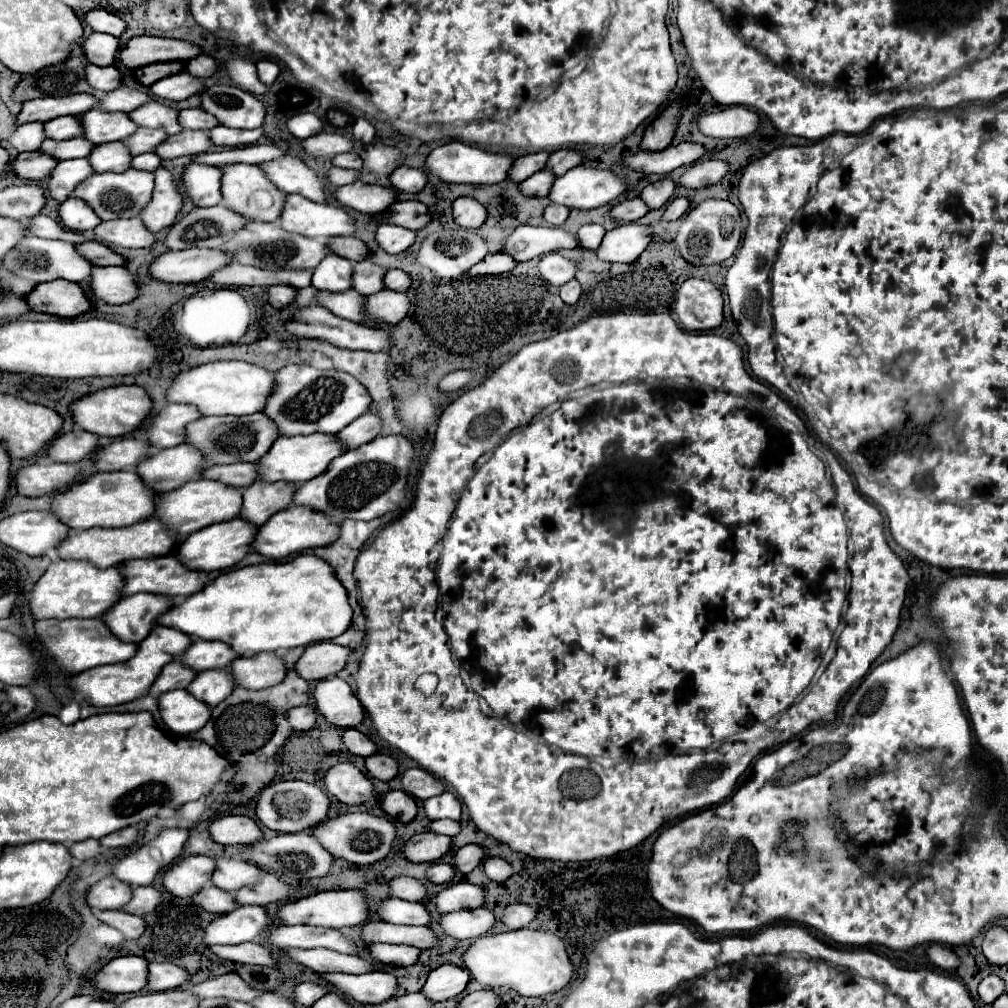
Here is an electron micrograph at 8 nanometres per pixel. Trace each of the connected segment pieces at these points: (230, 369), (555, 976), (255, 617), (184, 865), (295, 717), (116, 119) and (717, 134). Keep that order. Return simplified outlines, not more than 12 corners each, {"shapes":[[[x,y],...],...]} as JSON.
{"shapes":[[[238,360],[180,372],[166,400],[202,416],[264,410],[272,374]],[[544,930],[482,936],[462,954],[482,988],[520,996],[572,978],[564,942]],[[300,554],[224,572],[156,622],[242,656],[336,638],[352,608]],[[186,856],[164,870],[162,886],[190,898],[210,884],[216,864]],[[298,706],[288,712],[294,730],[314,728],[316,714],[312,706]],[[92,108],[76,118],[92,144],[124,140],[138,128],[124,112]],[[732,106],[698,118],[712,138],[742,138],[758,128],[758,114]]]}

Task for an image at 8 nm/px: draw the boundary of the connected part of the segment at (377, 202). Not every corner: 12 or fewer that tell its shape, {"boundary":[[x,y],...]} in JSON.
{"boundary":[[364,182],[336,188],[346,208],[370,216],[388,210],[392,188]]}

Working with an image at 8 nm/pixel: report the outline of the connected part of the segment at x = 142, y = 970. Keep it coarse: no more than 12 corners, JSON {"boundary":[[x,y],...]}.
{"boundary":[[120,956],[94,974],[96,990],[140,992],[148,962]]}

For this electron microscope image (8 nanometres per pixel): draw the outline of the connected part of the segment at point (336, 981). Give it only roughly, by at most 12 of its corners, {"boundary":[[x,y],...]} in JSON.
{"boundary":[[386,972],[320,974],[360,1004],[396,996]]}

